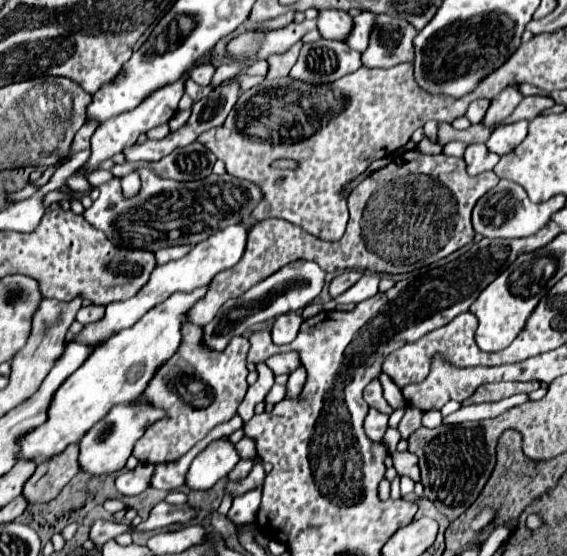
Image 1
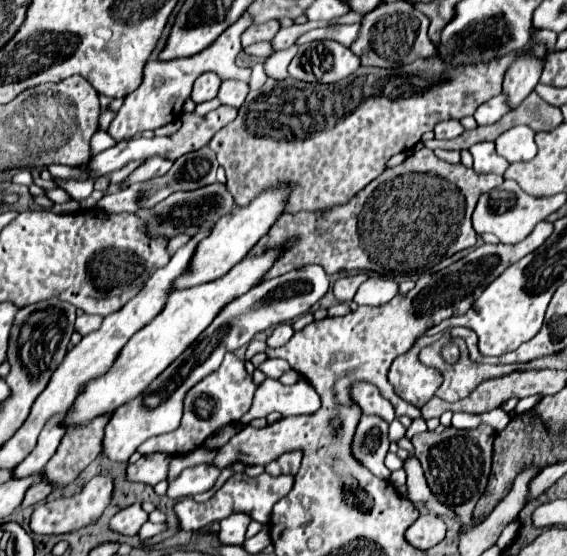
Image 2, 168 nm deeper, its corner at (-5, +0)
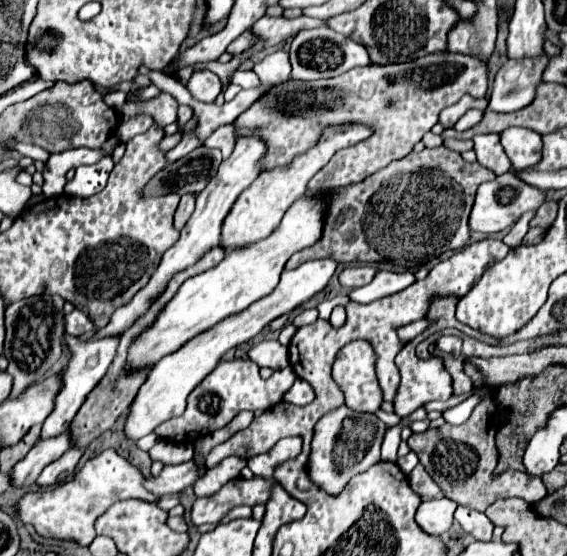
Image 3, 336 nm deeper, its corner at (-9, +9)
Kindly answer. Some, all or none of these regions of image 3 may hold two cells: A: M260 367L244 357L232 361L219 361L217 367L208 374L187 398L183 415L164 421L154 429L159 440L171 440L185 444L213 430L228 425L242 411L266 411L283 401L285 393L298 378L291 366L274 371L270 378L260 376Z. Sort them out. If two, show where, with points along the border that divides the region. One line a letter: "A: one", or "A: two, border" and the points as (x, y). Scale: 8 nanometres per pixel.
A: one

